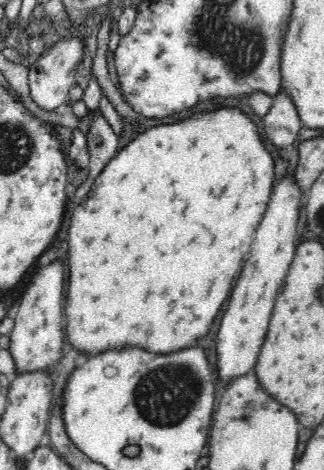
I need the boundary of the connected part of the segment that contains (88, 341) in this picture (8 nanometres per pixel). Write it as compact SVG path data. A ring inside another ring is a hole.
M218 108L212 112L200 112L190 120L178 124L154 126L132 140L124 150L120 150L112 162L102 170L102 174L94 180L92 192L86 194L82 204L72 214L72 224L68 232L68 270L70 270L70 290L65 304L65 314L68 318L66 334L68 342L83 354L98 354L104 350L116 350L122 346L142 346L144 350L168 354L178 352L182 348L194 346L194 342L208 334L210 324L218 316L224 298L228 298L232 290L234 276L242 268L244 256L250 252L250 242L256 226L260 224L266 204L272 194L274 182L274 160L260 140L258 128L252 120L236 110L236 108Z

